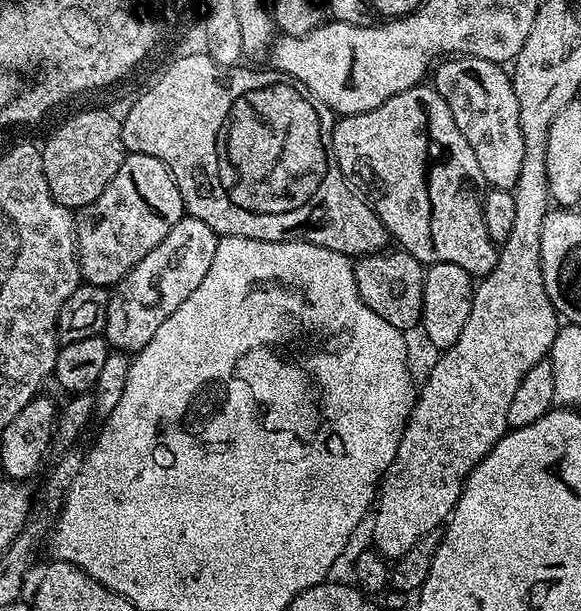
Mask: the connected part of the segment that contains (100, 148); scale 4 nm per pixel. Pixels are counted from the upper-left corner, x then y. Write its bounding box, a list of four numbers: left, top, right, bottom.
[40,109,126,211]

